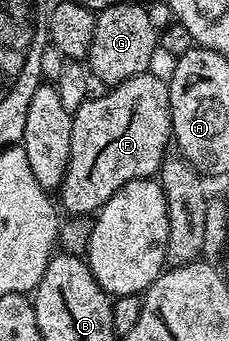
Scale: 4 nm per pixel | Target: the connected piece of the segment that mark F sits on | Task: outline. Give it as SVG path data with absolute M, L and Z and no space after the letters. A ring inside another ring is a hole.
M148 70L116 83L106 89L104 96L92 95L73 113L69 162L57 189L57 200L64 213L98 213L121 186L154 177L163 167L167 144L169 148L173 140L171 107L167 80L153 73Z

